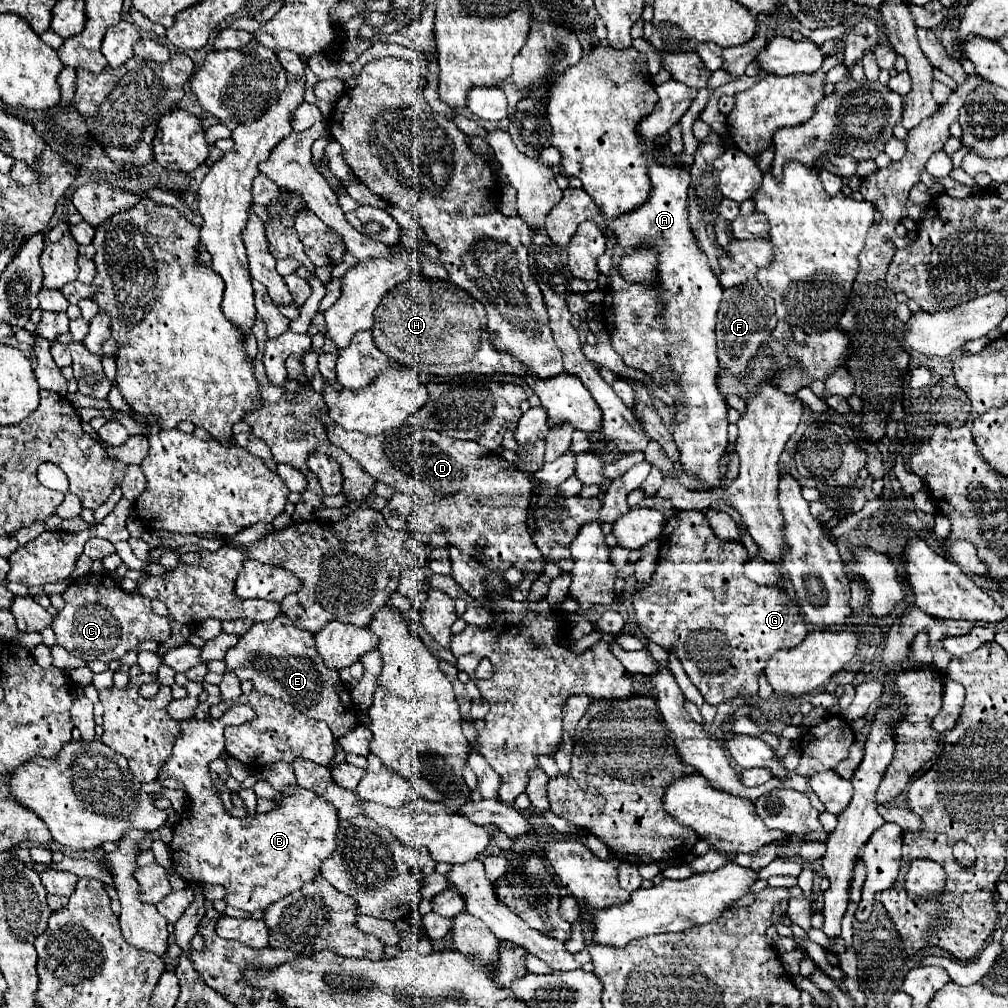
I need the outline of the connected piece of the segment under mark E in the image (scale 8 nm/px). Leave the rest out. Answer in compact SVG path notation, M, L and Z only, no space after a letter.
M283 613L275 617L275 621L253 623L251 629L239 637L239 643L227 651L223 661L241 681L253 681L257 691L295 705L295 709L311 719L325 721L333 737L343 737L359 725L359 709L355 709L351 699L351 687L341 681L337 669L327 667L319 657L313 635L299 629Z

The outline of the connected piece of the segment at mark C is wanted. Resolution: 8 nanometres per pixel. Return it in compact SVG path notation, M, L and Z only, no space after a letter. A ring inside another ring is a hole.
M91 573L75 579L63 591L63 599L65 607L51 627L57 635L57 645L65 647L75 657L109 663L123 657L127 651L137 649L143 641L153 639L165 643L171 637L173 617L155 615L147 597L125 593L119 587L119 581L109 573Z

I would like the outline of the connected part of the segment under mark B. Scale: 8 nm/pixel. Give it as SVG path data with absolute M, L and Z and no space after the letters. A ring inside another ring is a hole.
M191 715L179 721L179 725L181 735L175 737L171 747L173 753L161 765L159 779L173 777L181 781L193 811L185 811L179 825L173 829L171 871L181 875L187 883L219 883L229 887L225 901L241 911L263 911L283 895L301 889L319 873L321 863L335 851L337 809L323 797L295 785L291 791L279 793L273 811L233 817L223 807L221 793L213 787L209 775L209 763L225 749L225 723L213 717L197 719Z

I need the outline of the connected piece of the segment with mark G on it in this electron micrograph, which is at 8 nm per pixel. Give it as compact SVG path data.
M677 511L667 519L661 541L661 557L649 583L635 589L633 611L639 629L653 643L669 649L683 663L691 683L701 691L709 705L735 699L755 699L759 693L759 675L765 663L781 649L797 647L809 633L803 615L781 587L757 585L743 577L743 561L749 553L739 541L719 539L703 511Z

